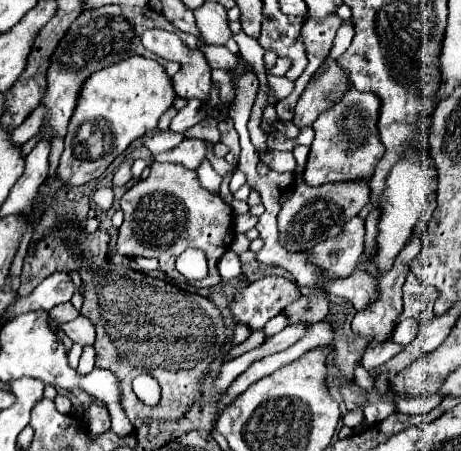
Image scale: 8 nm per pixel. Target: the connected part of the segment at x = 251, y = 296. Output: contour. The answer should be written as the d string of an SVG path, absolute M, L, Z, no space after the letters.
M268 275L238 289L234 301L230 303L230 311L236 323L244 323L250 327L250 331L256 331L298 297L300 291L294 281Z

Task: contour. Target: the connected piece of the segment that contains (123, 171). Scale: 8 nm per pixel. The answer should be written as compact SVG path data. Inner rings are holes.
M124 161L113 176L113 184L115 186L126 185L132 179L132 171L130 169L132 169L132 161Z

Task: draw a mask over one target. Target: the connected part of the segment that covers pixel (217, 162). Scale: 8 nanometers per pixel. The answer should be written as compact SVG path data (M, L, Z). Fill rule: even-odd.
M206 141L206 145L208 145L208 153L206 153L206 157L208 157L208 161L212 163L212 167L214 167L220 175L226 175L228 171L234 171L234 169L236 169L236 167L232 167L232 165L228 165L226 159L220 159L220 157L214 155L214 151L212 151L214 145L212 145L210 141Z

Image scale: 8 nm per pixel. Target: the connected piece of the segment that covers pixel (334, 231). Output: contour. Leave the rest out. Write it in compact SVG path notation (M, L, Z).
M304 181L294 185L292 195L282 203L278 213L278 241L284 249L292 253L310 251L318 241L326 241L336 237L346 221L360 213L360 209L368 203L370 187L366 181L350 181L342 185L322 185L310 187Z

